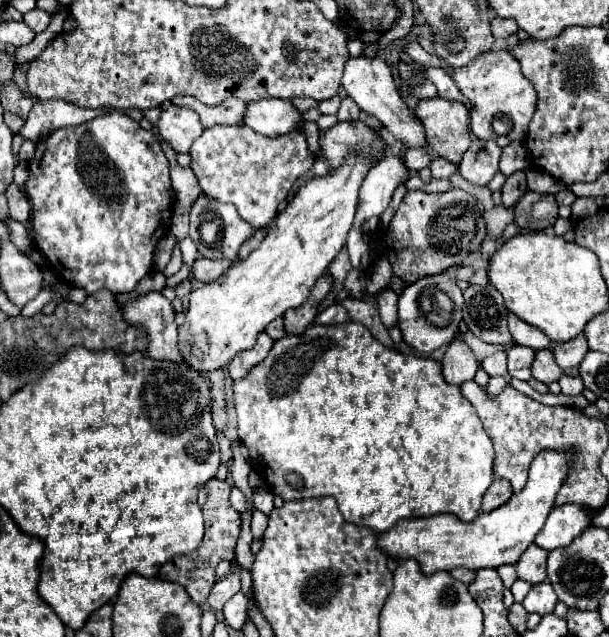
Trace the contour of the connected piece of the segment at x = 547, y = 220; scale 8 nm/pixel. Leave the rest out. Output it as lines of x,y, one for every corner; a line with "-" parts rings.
527,190
515,204
515,224
525,232
549,230
557,220
557,202
551,194

